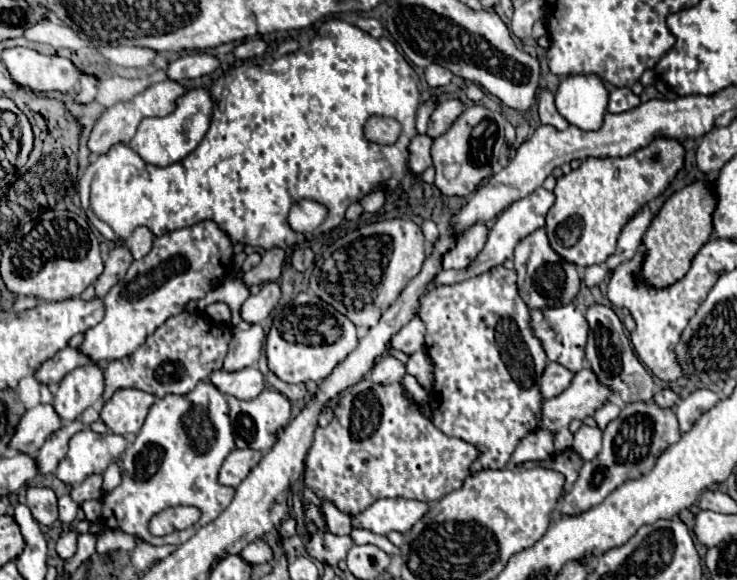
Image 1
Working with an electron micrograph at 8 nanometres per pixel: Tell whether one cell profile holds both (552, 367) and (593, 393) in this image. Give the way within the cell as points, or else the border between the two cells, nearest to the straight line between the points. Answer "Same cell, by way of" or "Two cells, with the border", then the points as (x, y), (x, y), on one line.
Two cells, with the border (544, 399), (553, 399), (561, 394), (565, 388), (568, 388), (571, 380), (574, 378), (574, 373)

